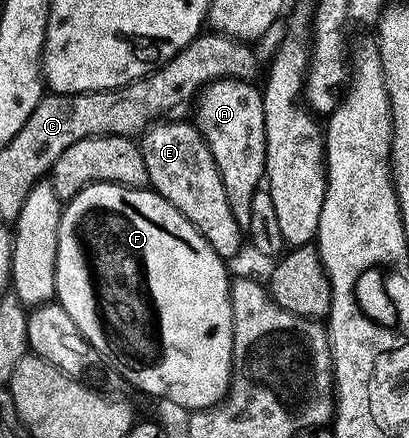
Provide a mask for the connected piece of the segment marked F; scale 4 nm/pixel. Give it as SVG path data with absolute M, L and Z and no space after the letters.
M95 181L78 195L67 198L60 214L58 227L58 255L56 256L55 300L64 308L66 315L74 319L78 331L93 345L105 362L109 361L130 384L152 397L173 401L187 411L211 409L220 404L228 393L228 383L232 380L232 281L228 277L225 258L218 256L214 247L200 234L160 193L151 187L131 189L128 185L111 185L108 181Z

